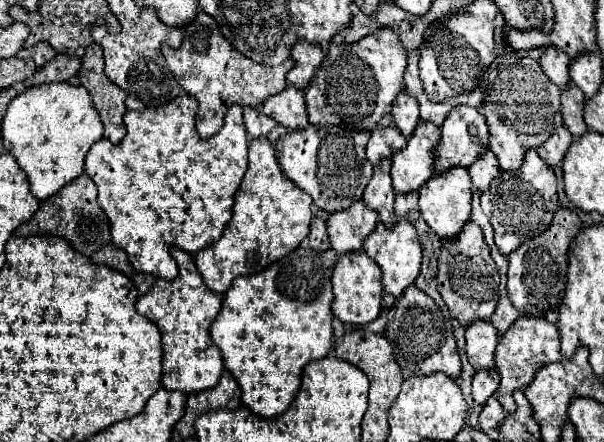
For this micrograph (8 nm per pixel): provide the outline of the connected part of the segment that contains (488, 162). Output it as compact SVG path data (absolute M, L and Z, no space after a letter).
M489 151L485 153L485 157L481 157L481 161L475 161L471 167L469 167L469 173L471 173L471 179L473 179L473 185L477 191L485 191L489 187L489 183L501 175L501 169L497 165L497 157Z

